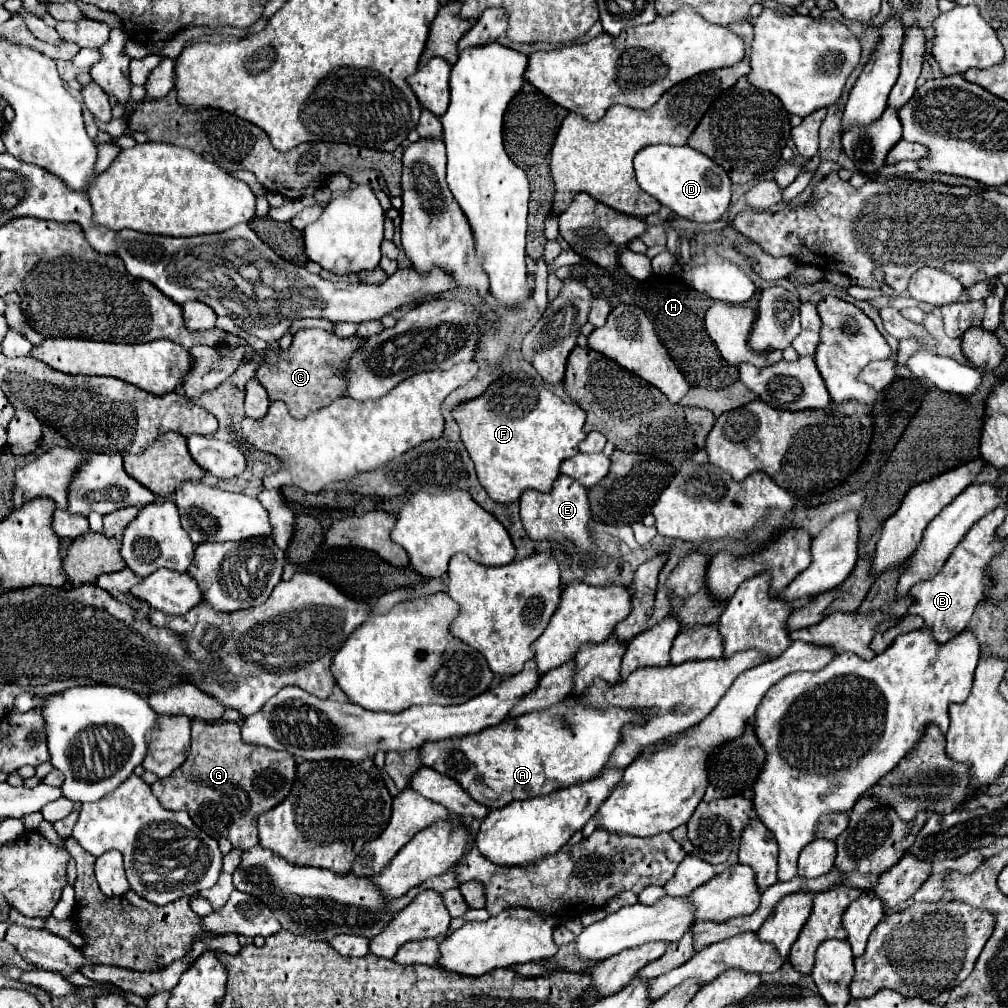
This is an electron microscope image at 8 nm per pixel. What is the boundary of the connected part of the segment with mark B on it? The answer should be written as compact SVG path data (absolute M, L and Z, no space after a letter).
M997 508L995 512L989 512L971 532L967 532L967 540L951 552L951 560L941 568L939 574L935 574L931 580L915 584L911 588L913 604L909 606L909 614L919 614L925 620L925 626L931 630L931 636L937 644L945 644L951 638L955 638L959 632L963 632L971 620L971 614L975 606L983 600L983 592L989 586L987 578L987 564L995 554L1003 550L1005 540L995 538L995 528L1003 522L1003 508Z

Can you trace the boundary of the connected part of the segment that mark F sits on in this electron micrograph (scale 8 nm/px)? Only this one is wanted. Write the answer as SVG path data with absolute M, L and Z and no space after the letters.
M523 372L505 374L495 384L479 398L459 404L453 410L453 418L461 428L461 440L475 462L481 486L501 504L519 500L529 488L551 492L561 462L575 456L579 452L579 442L585 440L585 412L577 404L563 402Z

